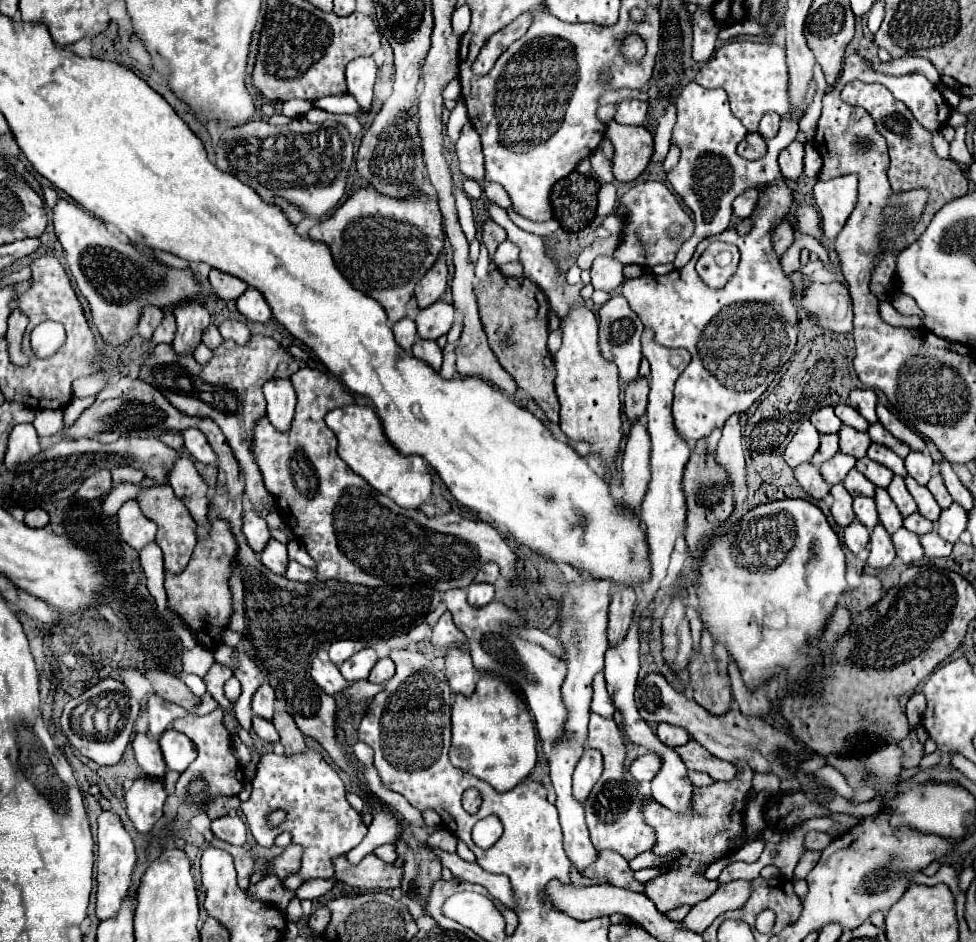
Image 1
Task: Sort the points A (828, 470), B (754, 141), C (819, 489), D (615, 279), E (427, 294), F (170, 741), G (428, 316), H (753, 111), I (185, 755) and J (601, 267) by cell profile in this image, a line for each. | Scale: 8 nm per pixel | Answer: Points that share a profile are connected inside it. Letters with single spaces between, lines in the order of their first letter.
A
B
C
D J
E
F I
G
H

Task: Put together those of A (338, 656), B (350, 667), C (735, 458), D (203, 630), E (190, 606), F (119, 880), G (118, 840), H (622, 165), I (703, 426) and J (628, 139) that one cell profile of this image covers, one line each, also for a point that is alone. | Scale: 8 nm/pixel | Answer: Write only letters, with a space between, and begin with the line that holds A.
A
B
C
D E
F G
H J
I

